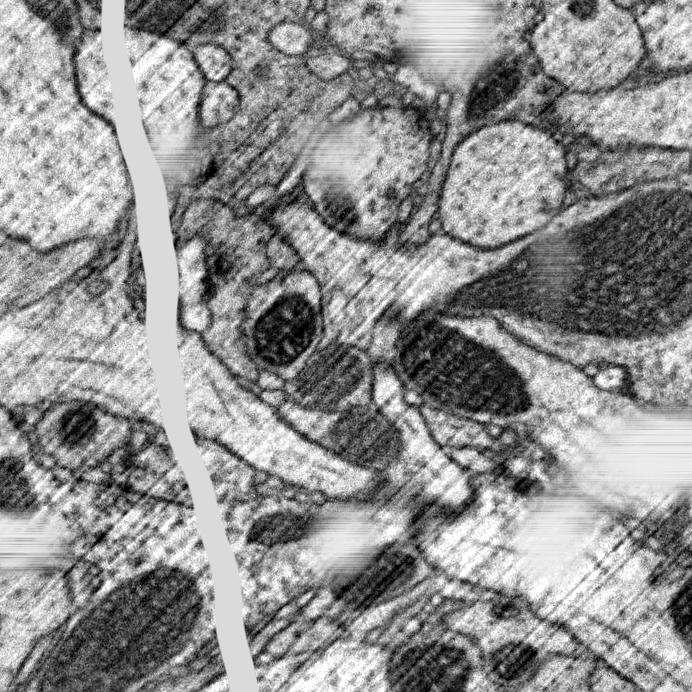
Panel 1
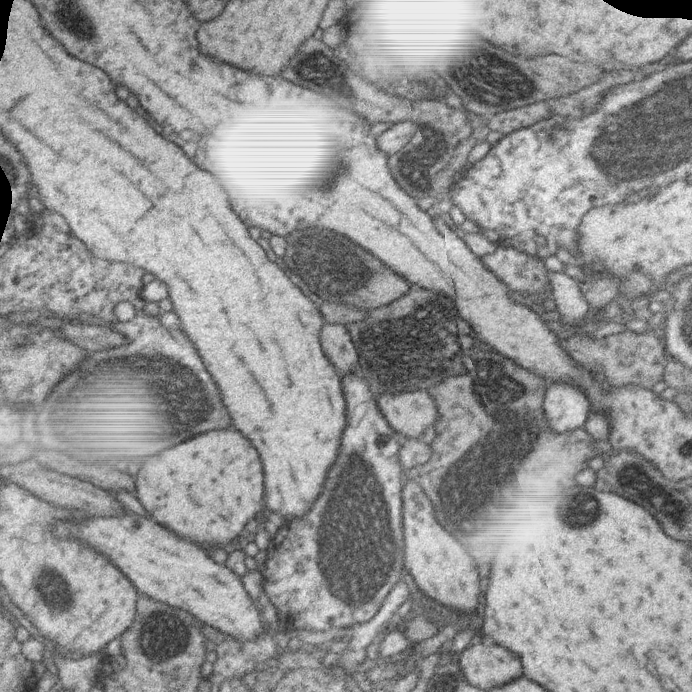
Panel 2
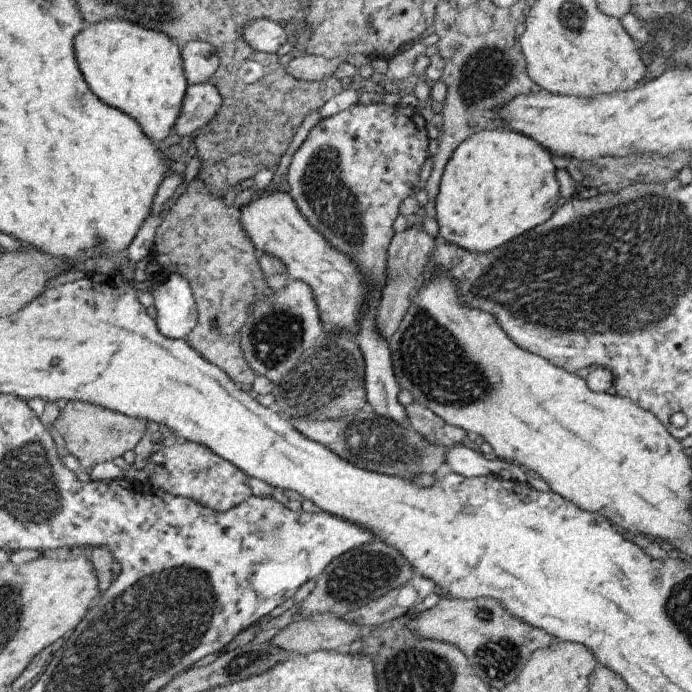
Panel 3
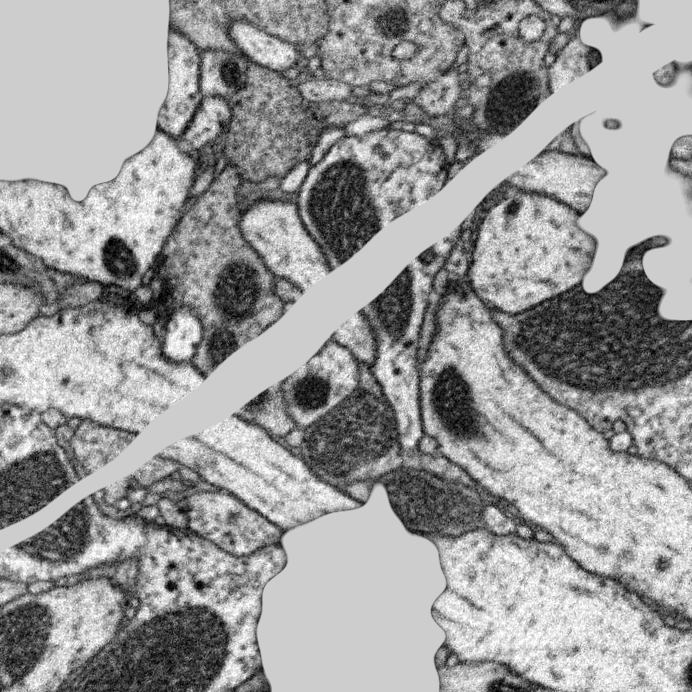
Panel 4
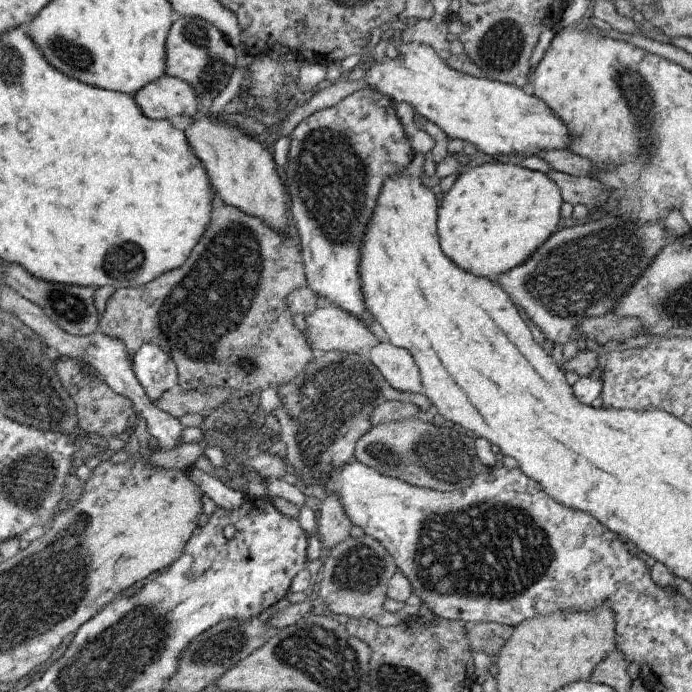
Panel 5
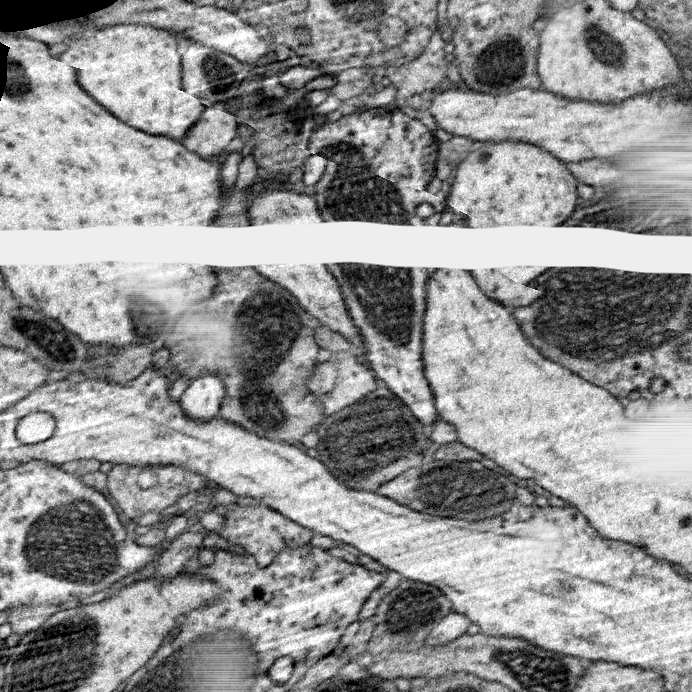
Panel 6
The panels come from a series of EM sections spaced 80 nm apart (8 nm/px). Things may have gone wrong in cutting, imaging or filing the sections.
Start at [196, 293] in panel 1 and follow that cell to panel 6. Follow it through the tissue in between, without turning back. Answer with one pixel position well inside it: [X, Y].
[203, 399]

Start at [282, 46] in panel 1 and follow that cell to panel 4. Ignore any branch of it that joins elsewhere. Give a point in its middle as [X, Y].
[265, 50]

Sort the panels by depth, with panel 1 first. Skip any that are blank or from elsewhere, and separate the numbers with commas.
1, 3, 4, 6, 2, 5

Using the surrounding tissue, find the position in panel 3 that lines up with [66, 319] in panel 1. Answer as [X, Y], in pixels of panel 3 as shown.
[81, 316]

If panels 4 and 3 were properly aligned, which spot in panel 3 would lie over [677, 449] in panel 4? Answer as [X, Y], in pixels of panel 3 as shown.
[654, 386]

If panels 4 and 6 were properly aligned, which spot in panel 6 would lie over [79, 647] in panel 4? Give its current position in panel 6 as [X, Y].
[117, 664]

